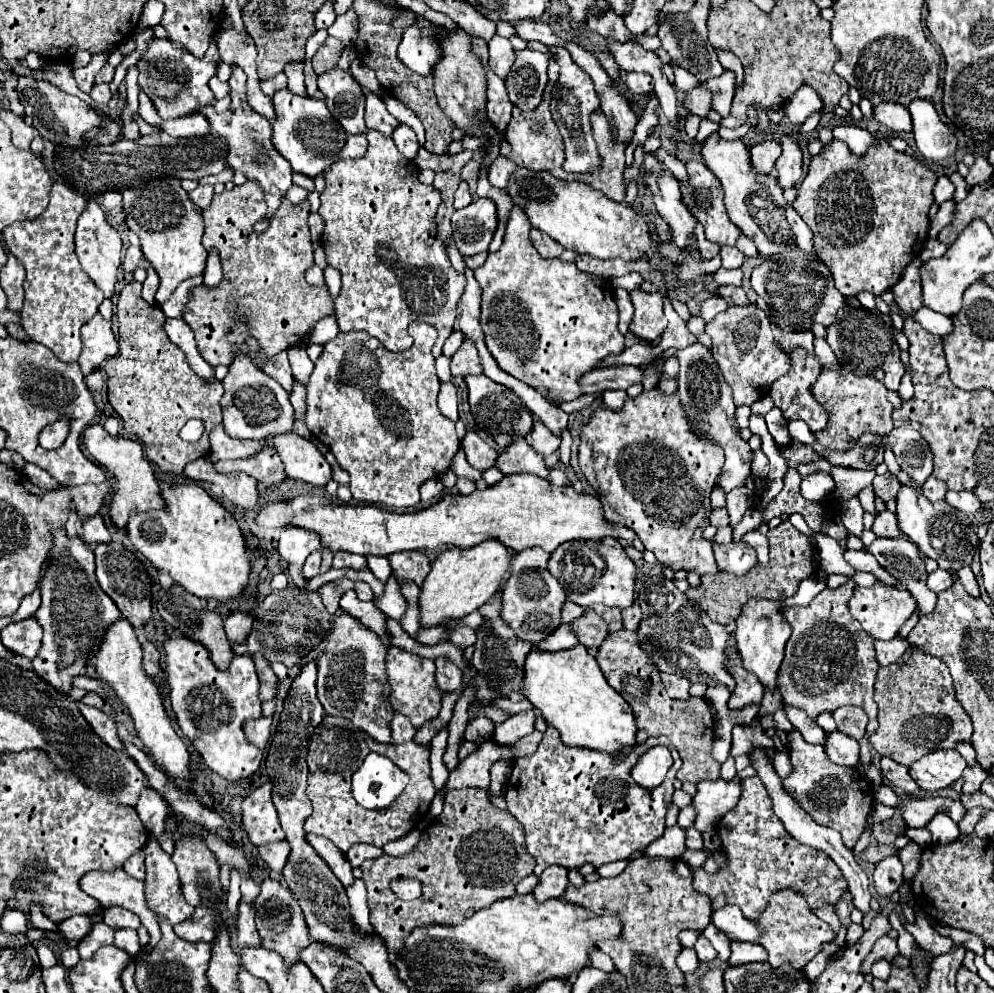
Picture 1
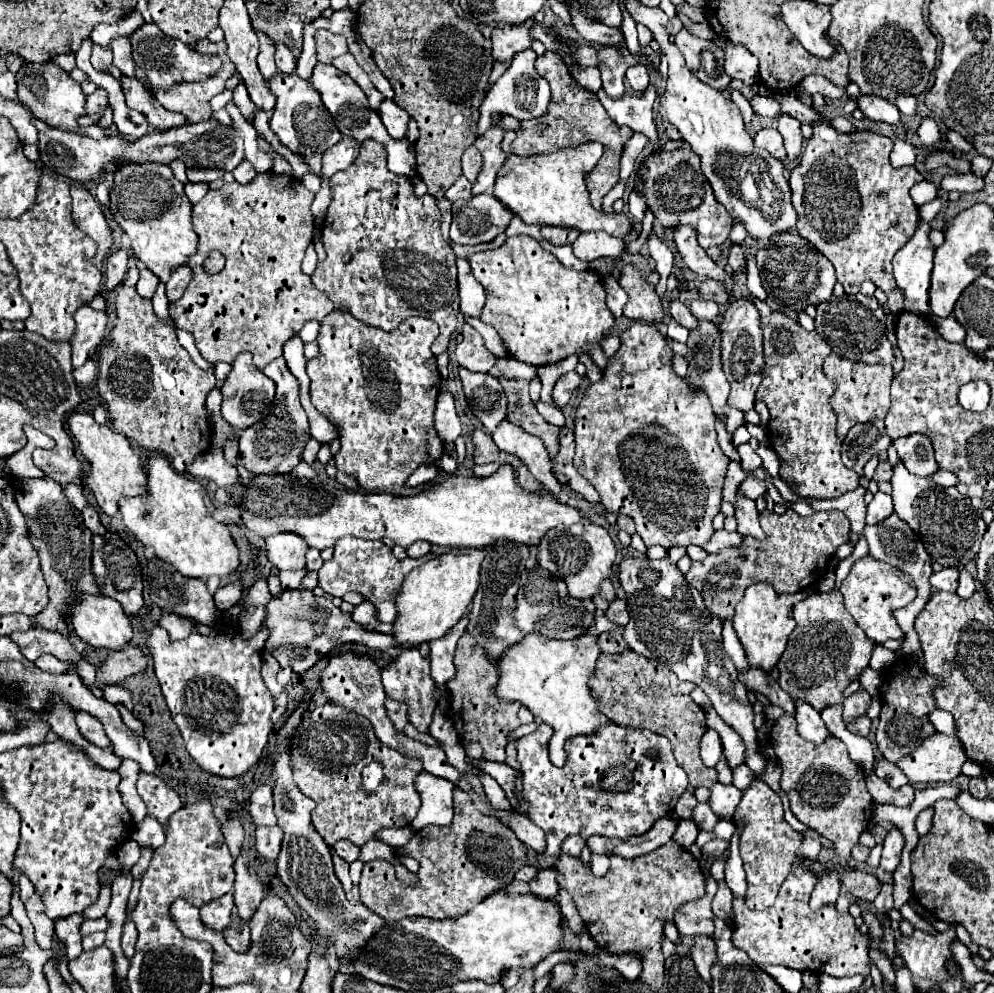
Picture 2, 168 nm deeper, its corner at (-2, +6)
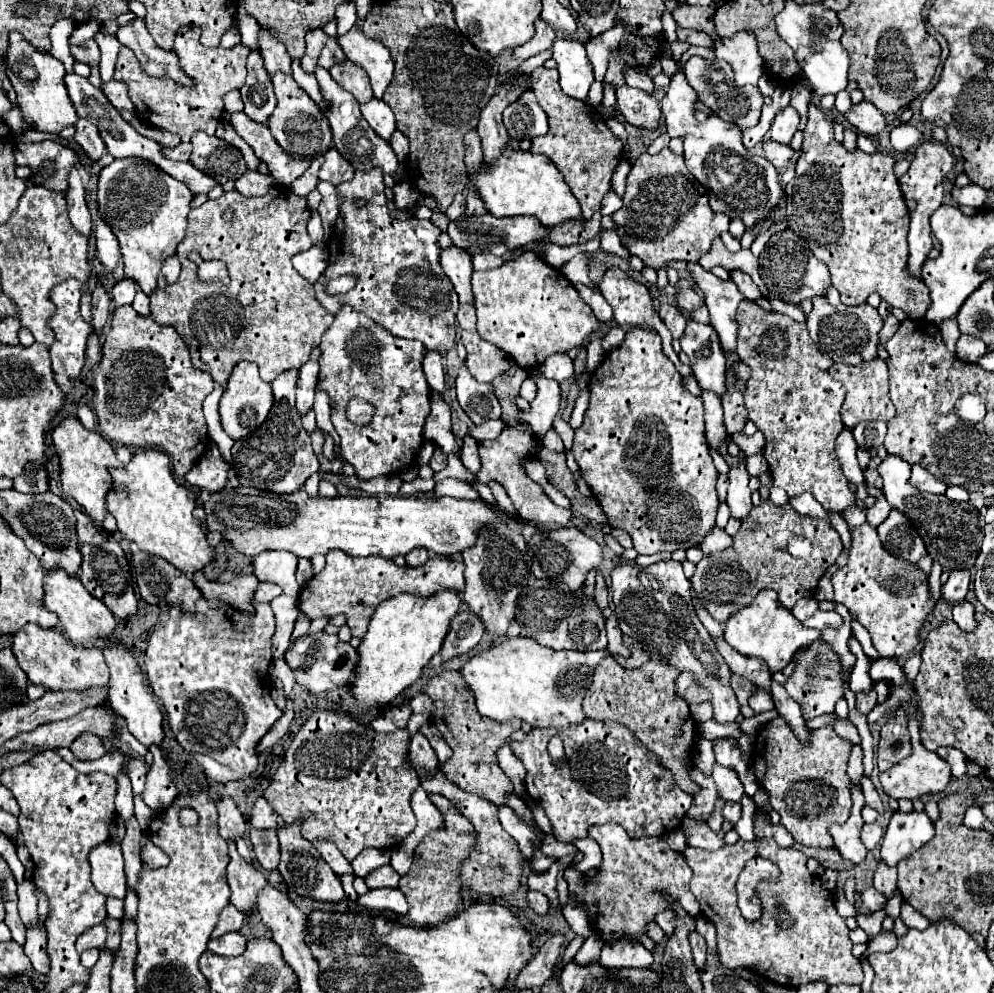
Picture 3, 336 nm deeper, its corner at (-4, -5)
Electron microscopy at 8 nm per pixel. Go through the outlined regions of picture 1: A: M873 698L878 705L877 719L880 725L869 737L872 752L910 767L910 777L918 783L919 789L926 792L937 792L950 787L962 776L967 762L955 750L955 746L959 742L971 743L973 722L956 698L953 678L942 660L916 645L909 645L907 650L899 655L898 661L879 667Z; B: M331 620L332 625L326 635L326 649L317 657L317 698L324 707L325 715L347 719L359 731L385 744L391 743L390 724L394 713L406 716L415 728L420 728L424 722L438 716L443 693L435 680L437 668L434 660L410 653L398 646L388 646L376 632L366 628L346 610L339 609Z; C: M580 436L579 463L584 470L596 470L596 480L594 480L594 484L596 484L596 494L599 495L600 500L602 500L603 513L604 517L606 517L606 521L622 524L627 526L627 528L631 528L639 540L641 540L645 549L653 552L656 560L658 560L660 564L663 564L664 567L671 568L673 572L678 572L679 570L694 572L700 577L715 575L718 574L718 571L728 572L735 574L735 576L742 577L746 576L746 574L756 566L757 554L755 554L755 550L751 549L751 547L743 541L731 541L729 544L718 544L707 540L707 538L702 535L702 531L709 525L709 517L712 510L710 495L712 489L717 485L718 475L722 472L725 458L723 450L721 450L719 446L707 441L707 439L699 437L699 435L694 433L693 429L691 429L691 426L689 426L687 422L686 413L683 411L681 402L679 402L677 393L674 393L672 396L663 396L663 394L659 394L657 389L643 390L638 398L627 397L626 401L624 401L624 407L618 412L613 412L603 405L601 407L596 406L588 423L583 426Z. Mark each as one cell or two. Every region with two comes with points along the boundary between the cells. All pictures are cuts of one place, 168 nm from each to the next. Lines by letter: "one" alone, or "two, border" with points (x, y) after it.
A: two, border (954, 749), (939, 748), (931, 750), (908, 766)
B: two, border (389, 646), (385, 654), (386, 681), (390, 686), (388, 699), (390, 707), (395, 712)
C: two, border (713, 543), (714, 561), (718, 570)

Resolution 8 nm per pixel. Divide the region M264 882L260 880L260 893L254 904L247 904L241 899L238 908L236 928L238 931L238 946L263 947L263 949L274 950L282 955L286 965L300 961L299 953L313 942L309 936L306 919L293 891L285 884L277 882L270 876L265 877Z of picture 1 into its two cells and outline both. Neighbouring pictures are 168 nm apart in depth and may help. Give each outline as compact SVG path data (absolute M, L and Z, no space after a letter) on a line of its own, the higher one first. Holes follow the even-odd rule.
M270 876L260 880L260 893L254 900L255 925L258 928L259 937L262 938L263 949L274 950L282 955L286 965L300 961L299 953L313 942L309 936L306 919L293 891L285 884L277 882Z
M241 899L238 908L236 921L238 931L238 946L243 947L262 947L262 938L259 937L258 928L255 925L255 911L253 905L247 904Z

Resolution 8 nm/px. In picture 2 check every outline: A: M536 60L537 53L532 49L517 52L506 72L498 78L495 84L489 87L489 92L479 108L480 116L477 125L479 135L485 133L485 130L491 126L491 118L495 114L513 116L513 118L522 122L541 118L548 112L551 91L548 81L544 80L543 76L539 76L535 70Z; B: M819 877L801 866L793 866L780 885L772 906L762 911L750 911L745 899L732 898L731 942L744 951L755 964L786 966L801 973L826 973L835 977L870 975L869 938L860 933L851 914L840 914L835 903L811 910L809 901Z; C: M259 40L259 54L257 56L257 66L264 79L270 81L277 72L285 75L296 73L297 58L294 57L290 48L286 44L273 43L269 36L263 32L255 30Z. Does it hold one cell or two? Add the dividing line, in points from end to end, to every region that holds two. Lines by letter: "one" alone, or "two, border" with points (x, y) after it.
A: one
B: one
C: two, border (274, 44), (273, 60), (275, 67), (279, 71)

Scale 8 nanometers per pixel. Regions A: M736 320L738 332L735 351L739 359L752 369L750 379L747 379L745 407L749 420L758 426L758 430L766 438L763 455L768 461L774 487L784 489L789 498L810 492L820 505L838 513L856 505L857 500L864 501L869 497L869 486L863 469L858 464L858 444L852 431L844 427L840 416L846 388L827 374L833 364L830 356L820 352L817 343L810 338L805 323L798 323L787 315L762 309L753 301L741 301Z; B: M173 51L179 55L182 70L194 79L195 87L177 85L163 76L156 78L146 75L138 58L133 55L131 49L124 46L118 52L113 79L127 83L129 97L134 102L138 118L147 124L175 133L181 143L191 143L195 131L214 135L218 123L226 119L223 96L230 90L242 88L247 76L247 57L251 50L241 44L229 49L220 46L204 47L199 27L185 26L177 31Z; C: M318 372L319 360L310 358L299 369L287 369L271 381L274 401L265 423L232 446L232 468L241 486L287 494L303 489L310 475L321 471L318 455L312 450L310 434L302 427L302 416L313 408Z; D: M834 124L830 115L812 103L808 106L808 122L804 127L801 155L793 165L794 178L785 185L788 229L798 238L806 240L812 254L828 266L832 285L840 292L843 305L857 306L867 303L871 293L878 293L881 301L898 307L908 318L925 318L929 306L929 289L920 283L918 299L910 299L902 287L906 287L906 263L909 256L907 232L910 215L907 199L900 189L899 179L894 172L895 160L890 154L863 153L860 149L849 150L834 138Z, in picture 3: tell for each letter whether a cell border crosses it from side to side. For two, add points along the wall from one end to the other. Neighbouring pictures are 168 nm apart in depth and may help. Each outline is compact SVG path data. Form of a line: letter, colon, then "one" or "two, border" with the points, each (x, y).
A: two, border (845, 428), (835, 439), (834, 452), (841, 471), (853, 488), (857, 499)
B: one
C: two, border (299, 369), (296, 380), (295, 406), (301, 416)
D: one

